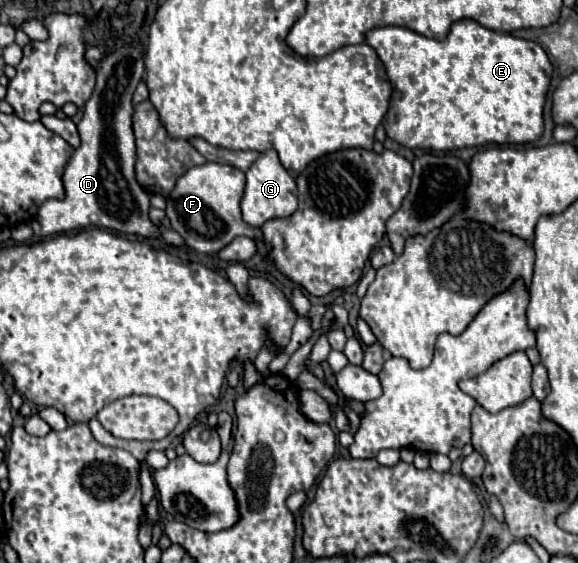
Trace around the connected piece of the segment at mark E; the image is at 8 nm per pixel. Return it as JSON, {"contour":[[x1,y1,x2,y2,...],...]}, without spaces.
{"contour":[[459,20,445,40,433,40,401,26,381,26,367,34,367,44,377,50,393,86,389,110,383,118,391,140,407,148,459,150,487,142,525,144,543,134,543,108,553,66,537,42,489,30,475,20]]}

